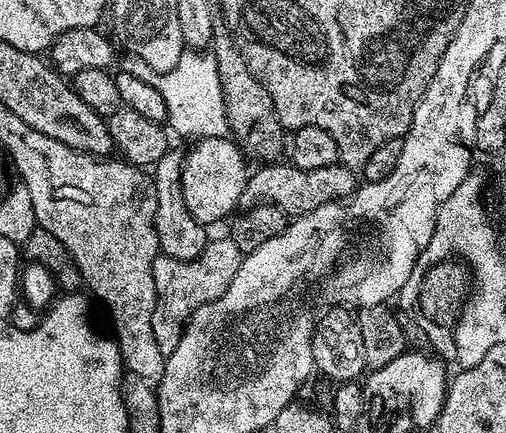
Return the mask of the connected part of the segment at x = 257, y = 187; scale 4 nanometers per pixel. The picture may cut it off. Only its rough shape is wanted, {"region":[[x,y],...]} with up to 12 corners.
{"region":[[268,163],[249,176],[239,203],[304,216],[349,200],[355,170],[339,163],[302,172]]}

